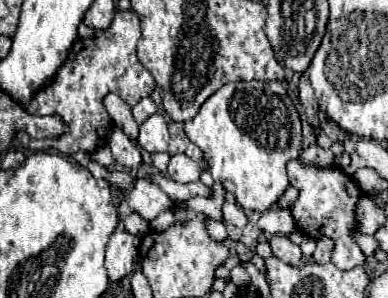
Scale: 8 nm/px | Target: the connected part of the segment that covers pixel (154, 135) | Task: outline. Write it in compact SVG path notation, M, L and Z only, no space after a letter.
M161 113L151 115L147 121L143 121L139 125L139 137L137 137L139 145L149 151L167 151L167 143L169 143L169 131L167 131L167 121Z

